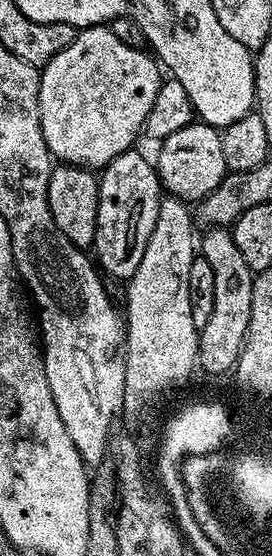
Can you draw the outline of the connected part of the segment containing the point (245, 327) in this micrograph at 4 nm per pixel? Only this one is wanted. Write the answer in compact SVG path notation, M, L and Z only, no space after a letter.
M211 232L201 242L201 257L209 260L213 268L213 312L205 320L205 328L199 331L199 356L197 366L207 374L230 375L239 362L243 341L249 332L249 316L253 312L253 284L255 274L245 264L237 244L227 232Z

